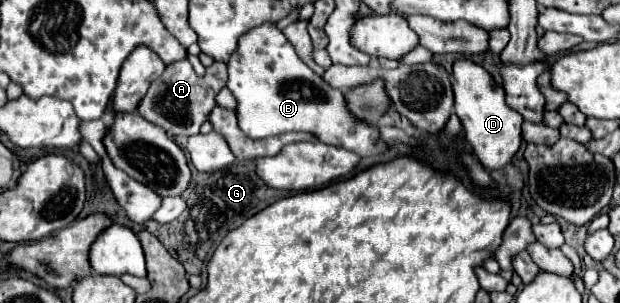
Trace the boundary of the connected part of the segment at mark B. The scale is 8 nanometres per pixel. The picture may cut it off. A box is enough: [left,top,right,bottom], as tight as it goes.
[227,23,389,157]

